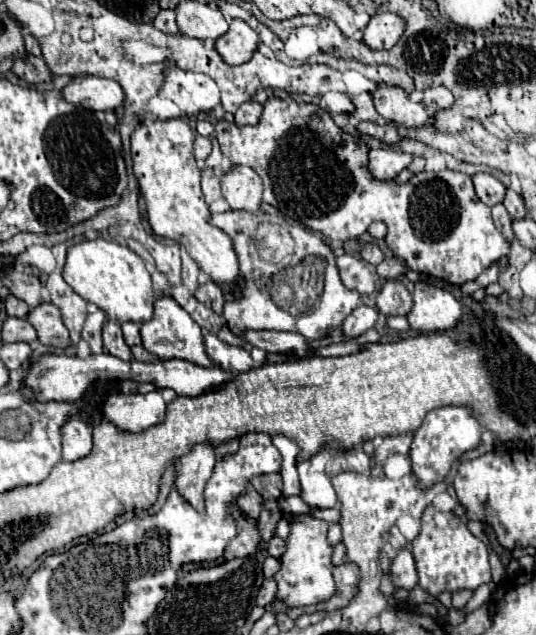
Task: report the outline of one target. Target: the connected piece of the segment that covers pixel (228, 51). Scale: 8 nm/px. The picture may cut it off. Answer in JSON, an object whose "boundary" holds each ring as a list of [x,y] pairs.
{"boundary":[[[239,18],[229,22],[229,30],[215,40],[215,48],[227,64],[243,64],[251,60],[253,52],[257,50],[259,36]]]}

